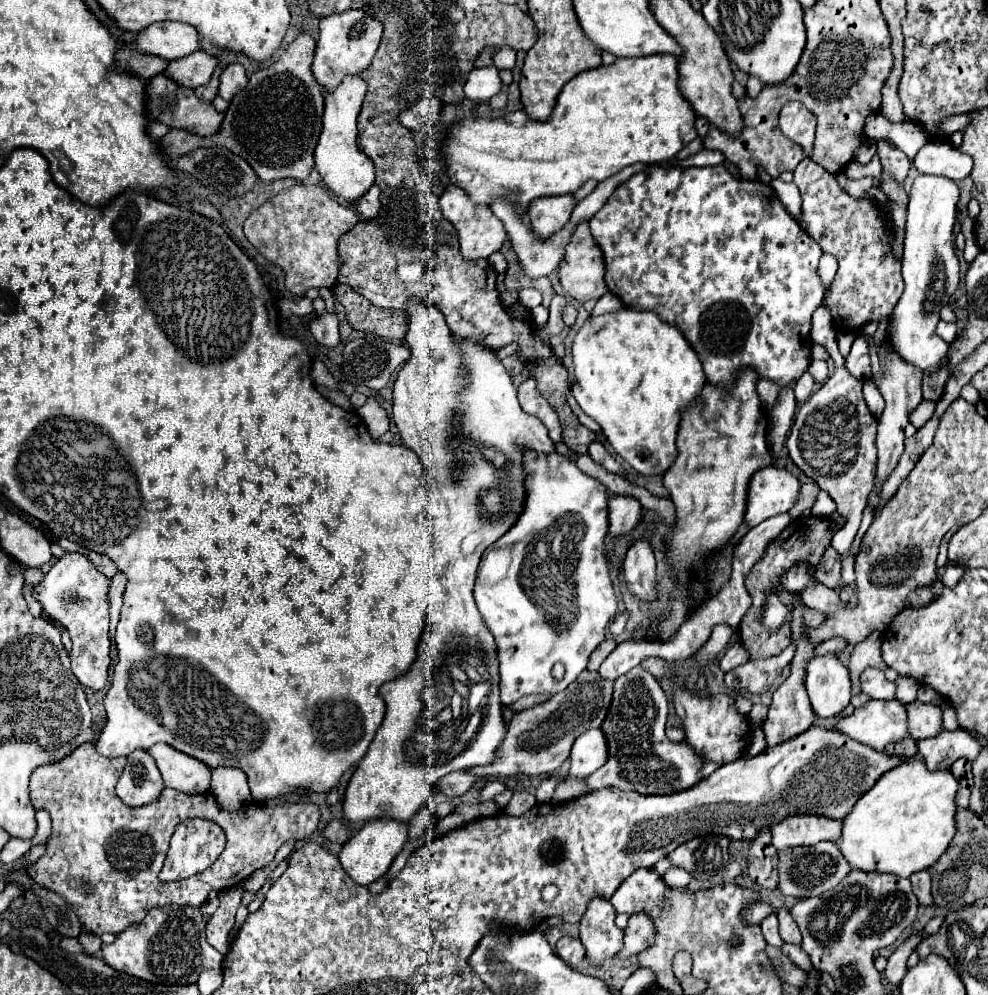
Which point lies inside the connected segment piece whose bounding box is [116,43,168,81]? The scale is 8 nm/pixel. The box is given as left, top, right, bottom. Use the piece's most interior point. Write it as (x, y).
(146, 66)

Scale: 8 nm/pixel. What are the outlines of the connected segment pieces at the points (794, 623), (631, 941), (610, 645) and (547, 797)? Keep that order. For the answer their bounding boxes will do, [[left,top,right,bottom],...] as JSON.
[[762,591,818,749],[618,911,656,959],[588,637,616,671],[536,775,566,803]]

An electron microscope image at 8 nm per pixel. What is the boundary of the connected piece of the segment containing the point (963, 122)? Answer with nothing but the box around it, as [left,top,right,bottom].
[940,113,970,135]

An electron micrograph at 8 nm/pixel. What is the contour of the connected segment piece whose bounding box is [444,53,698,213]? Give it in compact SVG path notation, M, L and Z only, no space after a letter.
M657 53L636 59L616 59L612 65L584 71L566 83L546 123L532 121L524 111L514 111L500 119L464 119L452 127L444 147L450 181L468 191L474 203L484 205L494 197L508 195L514 199L520 193L520 213L526 213L528 203L536 197L576 193L586 181L606 181L634 163L666 163L698 137L694 127L696 115L680 99L676 81L678 61L674 55Z

